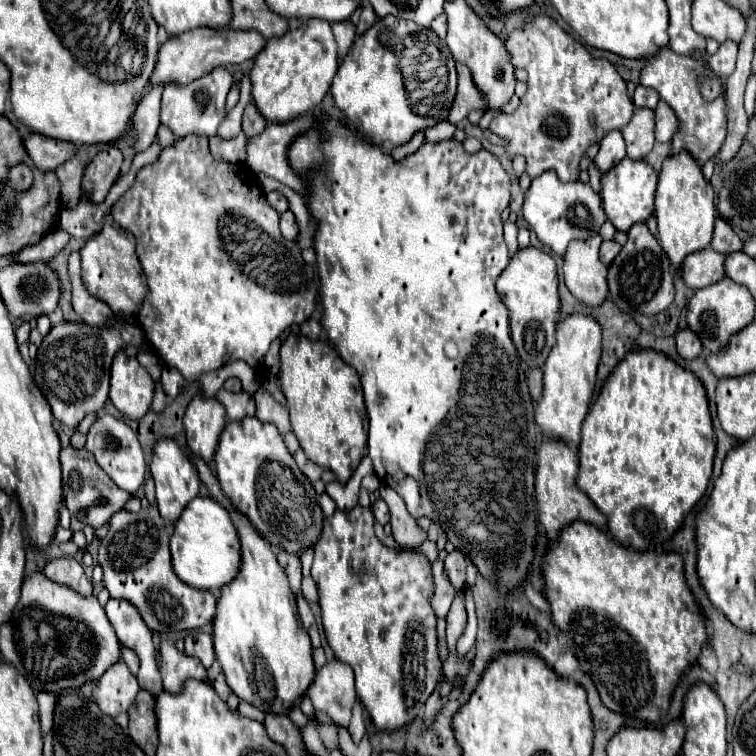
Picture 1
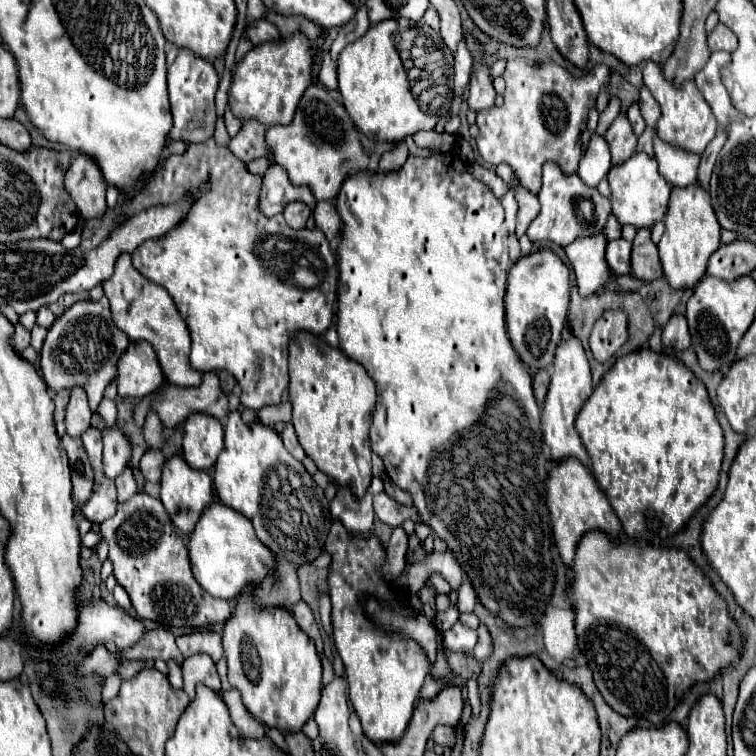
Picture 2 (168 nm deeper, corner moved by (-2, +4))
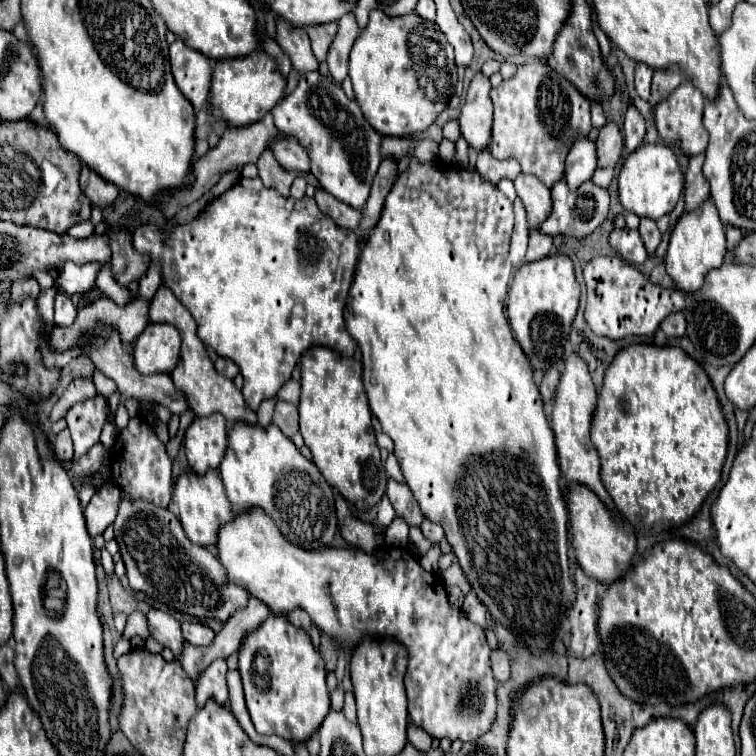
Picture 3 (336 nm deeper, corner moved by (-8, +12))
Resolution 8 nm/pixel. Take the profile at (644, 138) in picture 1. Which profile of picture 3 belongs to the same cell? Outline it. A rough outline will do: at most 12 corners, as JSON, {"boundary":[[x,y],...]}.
{"boundary":[[608,122],[596,140],[598,166],[616,166],[624,138]]}

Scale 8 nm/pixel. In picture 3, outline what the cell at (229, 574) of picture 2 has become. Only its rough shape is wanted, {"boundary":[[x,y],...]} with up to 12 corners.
{"boundary":[[260,508],[218,532],[230,582],[336,644],[408,650],[410,722],[496,720],[484,630],[410,548],[296,548]]}

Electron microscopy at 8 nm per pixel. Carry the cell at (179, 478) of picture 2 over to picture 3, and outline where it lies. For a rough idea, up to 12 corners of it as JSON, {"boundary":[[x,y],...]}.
{"boundary":[[184,472],[174,502],[186,536],[216,546],[234,518],[222,480]]}

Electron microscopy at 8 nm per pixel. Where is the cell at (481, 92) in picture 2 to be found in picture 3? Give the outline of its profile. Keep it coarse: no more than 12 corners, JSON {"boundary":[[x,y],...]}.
{"boundary":[[470,82],[458,116],[468,146],[486,150],[492,136],[490,82]]}

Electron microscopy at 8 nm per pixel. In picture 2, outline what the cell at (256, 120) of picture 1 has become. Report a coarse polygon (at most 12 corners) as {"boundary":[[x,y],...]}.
{"boundary":[[246,120],[230,150],[246,164],[268,156],[266,126]]}

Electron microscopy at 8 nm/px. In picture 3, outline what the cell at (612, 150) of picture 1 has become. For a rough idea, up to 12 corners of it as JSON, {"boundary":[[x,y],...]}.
{"boundary":[[578,138],[568,156],[564,178],[576,190],[596,170],[594,142]]}

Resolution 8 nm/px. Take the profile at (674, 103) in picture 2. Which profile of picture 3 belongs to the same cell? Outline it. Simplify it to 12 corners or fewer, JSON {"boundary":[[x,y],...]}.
{"boundary":[[682,82],[654,108],[658,136],[686,156],[708,132],[696,86]]}

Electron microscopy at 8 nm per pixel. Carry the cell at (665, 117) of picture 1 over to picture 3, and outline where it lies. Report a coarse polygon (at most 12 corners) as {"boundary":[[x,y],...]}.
{"boundary":[[636,64],[634,86],[642,100],[650,98],[650,82],[654,70]]}

